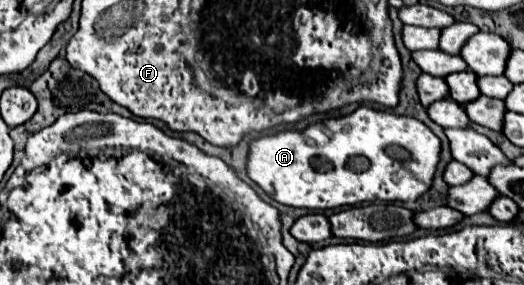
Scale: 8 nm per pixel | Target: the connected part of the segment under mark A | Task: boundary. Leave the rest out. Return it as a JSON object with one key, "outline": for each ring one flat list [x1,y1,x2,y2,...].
{"outline":[[358,106,348,116,328,118,324,122,310,124,304,130,282,130,278,134,252,140,248,146,246,174,252,182,256,182,268,196,272,196,280,204,310,210,330,210,375,200,415,201,430,188,438,160,440,160,440,140,432,134,432,130,426,124,410,116,374,110,370,106]]}

